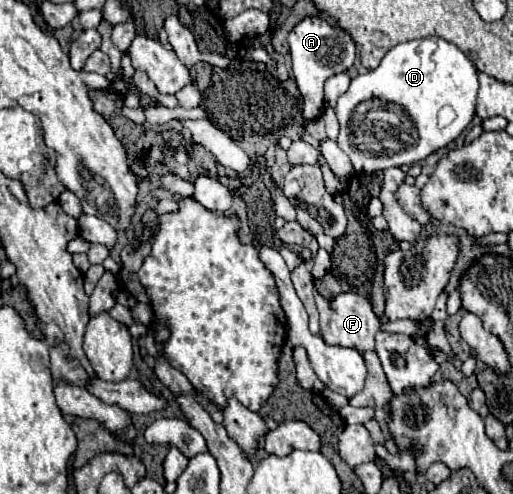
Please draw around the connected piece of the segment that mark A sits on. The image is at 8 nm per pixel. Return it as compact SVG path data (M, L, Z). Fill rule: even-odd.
M304 17L288 35L290 55L292 55L292 69L298 89L304 99L304 119L312 121L322 115L324 111L324 81L334 73L344 73L352 67L356 59L356 45L352 37L342 31L340 27L332 27L324 17Z

